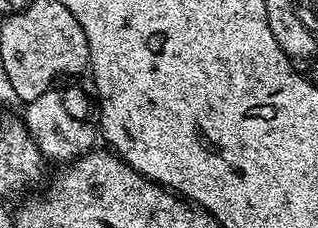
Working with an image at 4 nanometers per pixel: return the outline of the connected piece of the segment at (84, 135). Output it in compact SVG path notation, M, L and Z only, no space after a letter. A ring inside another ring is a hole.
M66 83L66 86L55 87L44 91L40 99L25 102L23 113L20 113L21 120L26 122L30 138L37 145L47 162L62 161L69 163L83 157L85 153L95 148L100 137L100 126L102 115L99 102L93 92L85 93L78 83Z

